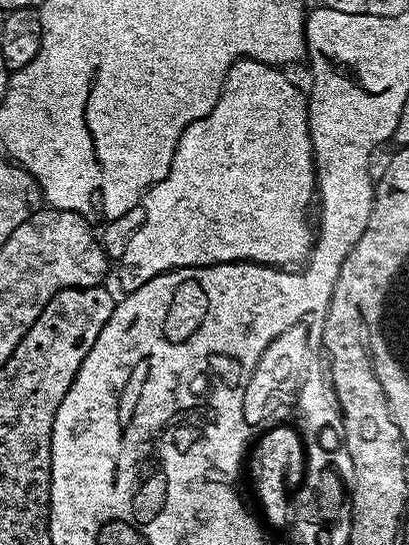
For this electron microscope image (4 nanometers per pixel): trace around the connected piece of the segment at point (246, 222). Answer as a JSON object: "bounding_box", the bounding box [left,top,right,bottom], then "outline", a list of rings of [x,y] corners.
{"bounding_box":[119,57,317,294],"outline":[[[248,57],[241,61],[234,61],[229,67],[227,78],[223,84],[221,95],[209,111],[197,123],[193,123],[181,135],[177,143],[177,151],[173,155],[173,163],[169,167],[169,175],[161,179],[151,189],[147,190],[141,202],[143,209],[143,222],[139,230],[127,241],[123,254],[119,257],[119,285],[124,294],[137,291],[149,279],[153,279],[162,273],[170,273],[173,269],[188,269],[189,267],[201,267],[202,265],[220,265],[230,261],[256,261],[259,265],[272,267],[291,267],[307,260],[313,244],[313,233],[307,230],[307,204],[312,204],[317,193],[317,170],[315,168],[315,152],[311,149],[311,132],[309,131],[309,119],[307,118],[307,97],[286,77],[284,70],[278,65],[266,65],[260,61],[254,61]]]}

